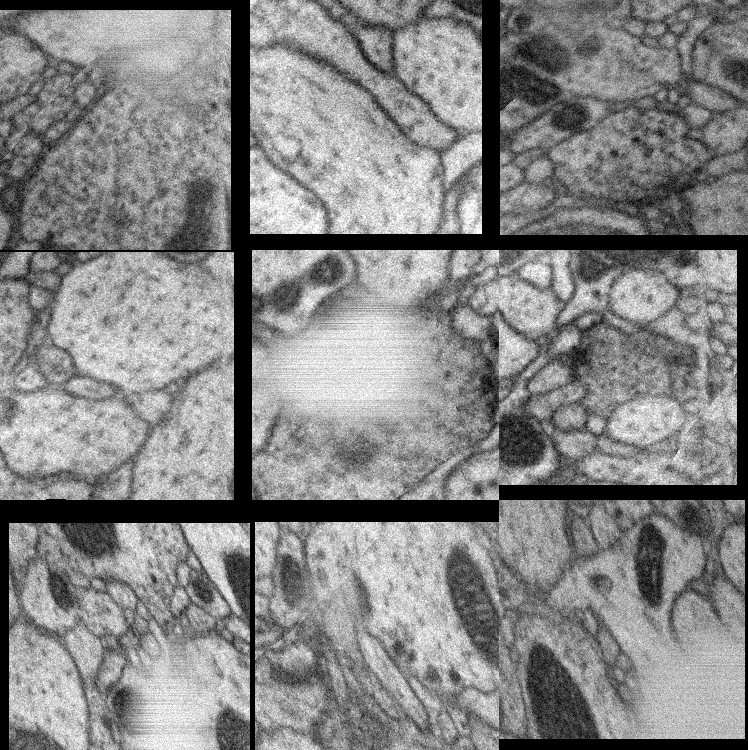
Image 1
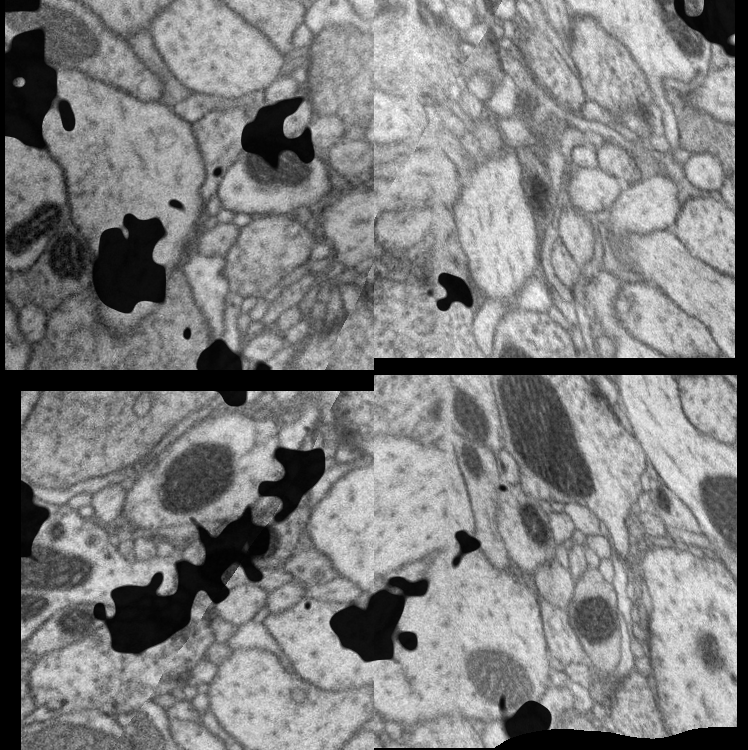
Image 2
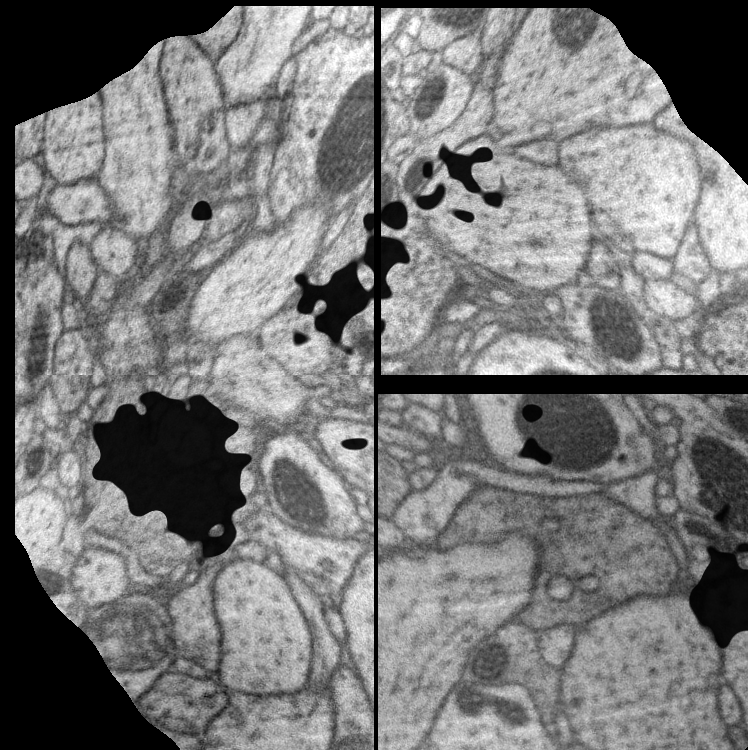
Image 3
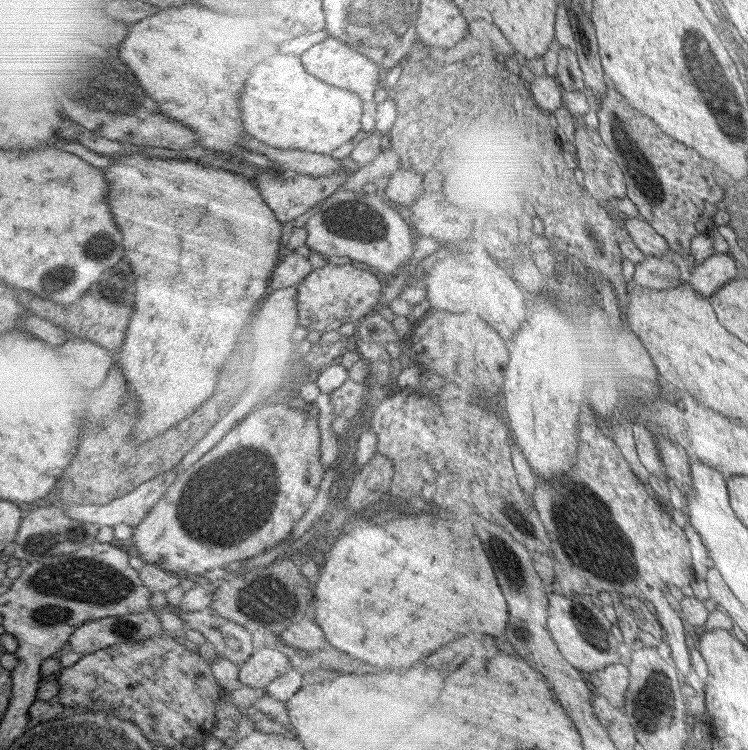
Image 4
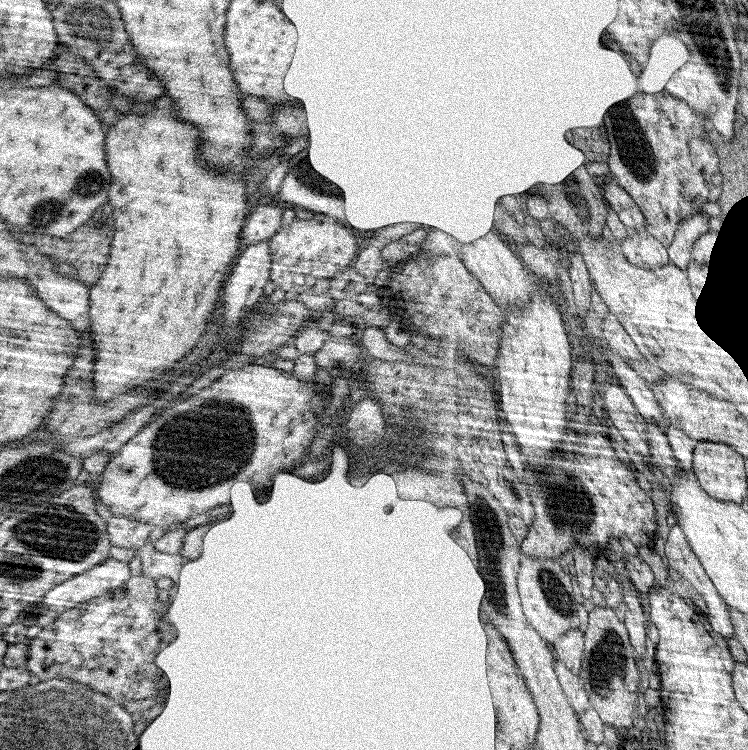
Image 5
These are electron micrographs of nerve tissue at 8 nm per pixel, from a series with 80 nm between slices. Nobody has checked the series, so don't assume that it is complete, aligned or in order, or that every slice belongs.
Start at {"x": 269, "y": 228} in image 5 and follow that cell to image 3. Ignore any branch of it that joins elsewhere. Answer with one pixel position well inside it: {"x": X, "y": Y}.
{"x": 386, "y": 532}

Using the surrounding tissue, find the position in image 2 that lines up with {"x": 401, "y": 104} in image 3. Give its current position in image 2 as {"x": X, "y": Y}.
{"x": 553, "y": 507}

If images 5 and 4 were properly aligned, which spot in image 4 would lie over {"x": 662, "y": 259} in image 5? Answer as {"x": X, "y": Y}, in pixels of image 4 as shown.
{"x": 684, "y": 279}

